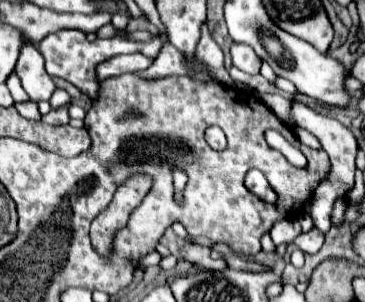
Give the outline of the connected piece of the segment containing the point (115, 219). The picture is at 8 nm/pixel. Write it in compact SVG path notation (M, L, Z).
M135 174L117 188L113 202L91 224L91 242L99 254L109 252L113 234L127 224L131 210L143 200L149 190L151 178L147 174Z

